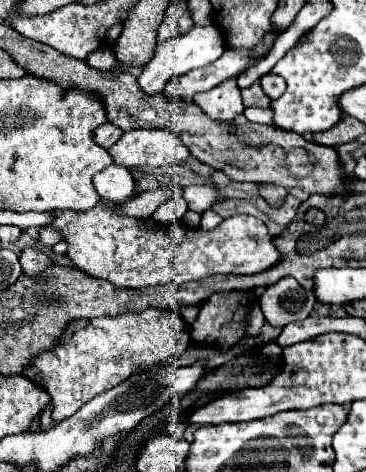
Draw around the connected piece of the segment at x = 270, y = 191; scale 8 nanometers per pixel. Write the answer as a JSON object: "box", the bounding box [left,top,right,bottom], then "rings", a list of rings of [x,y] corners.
{"box":[259,184,287,206],"rings":[[[259,184],[259,194],[269,202],[269,206],[281,206],[287,196],[287,190],[273,184]]]}

